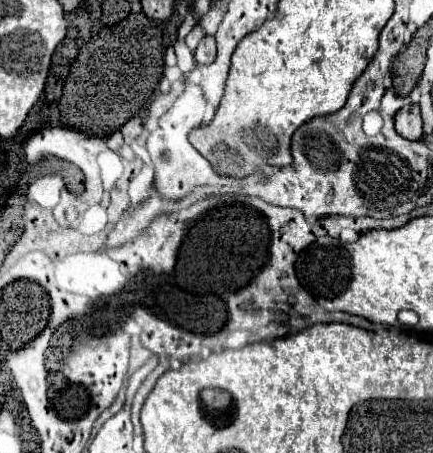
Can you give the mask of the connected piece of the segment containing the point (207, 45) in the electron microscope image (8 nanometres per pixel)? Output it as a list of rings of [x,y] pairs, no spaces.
[[[210,35],[204,37],[204,39],[200,41],[200,45],[196,47],[194,55],[196,55],[196,61],[198,61],[200,65],[210,65],[210,63],[214,61],[214,57],[216,57],[216,41],[214,41]]]

